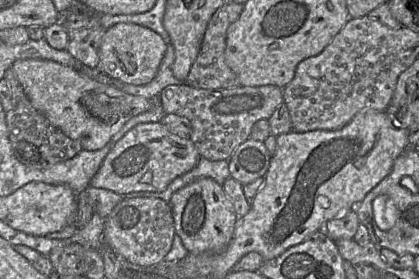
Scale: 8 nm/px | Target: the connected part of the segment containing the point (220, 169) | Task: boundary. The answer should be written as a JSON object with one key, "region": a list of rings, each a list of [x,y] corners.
{"region":[[[200,156],[200,159],[195,168],[182,176],[177,177],[163,192],[136,192],[129,193],[123,196],[124,199],[137,197],[158,198],[169,203],[172,195],[175,192],[200,178],[211,178],[218,184],[223,185],[229,177],[230,172],[228,169],[228,161],[210,161]]]}

